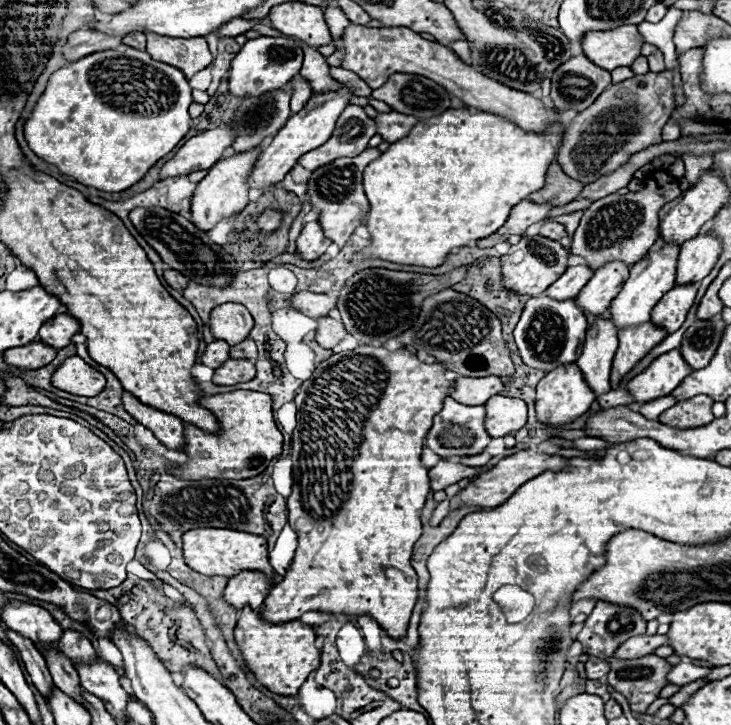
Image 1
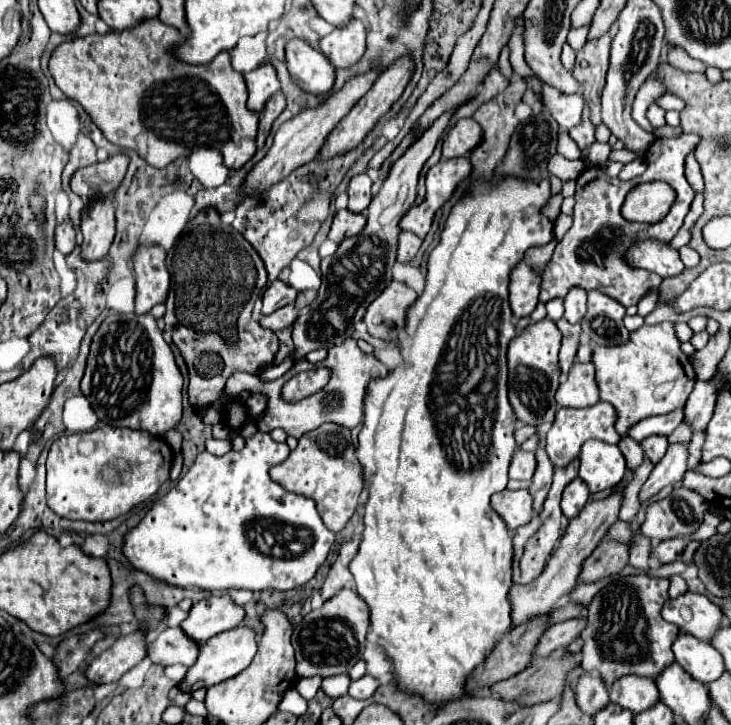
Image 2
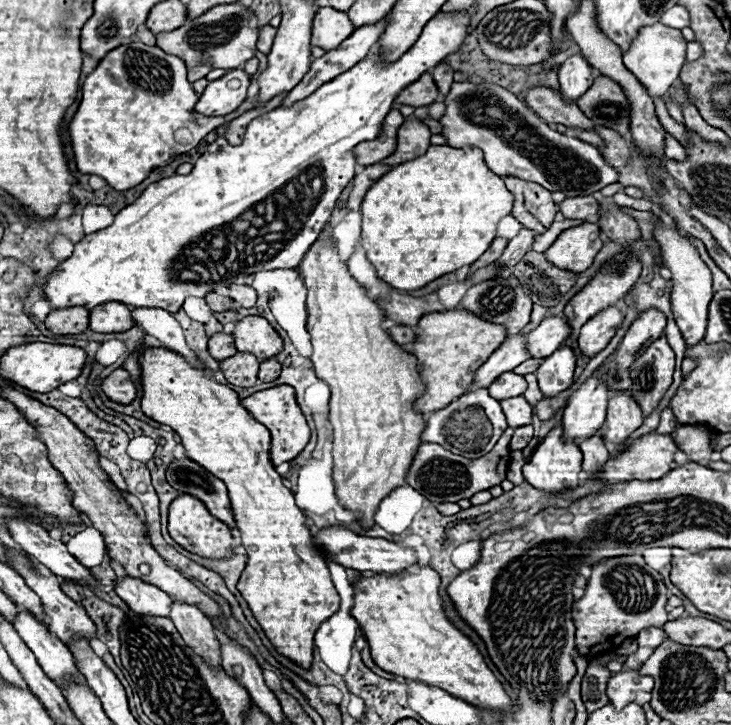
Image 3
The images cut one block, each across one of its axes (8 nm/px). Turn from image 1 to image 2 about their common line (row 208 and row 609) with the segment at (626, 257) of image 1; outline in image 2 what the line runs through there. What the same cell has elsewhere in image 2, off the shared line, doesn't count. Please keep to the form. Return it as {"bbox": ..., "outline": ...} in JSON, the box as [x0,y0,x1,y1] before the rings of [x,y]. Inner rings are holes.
{"bbox":[580,574,678,686],"outline":[[[648,574],[616,576],[588,604],[586,628],[580,634],[584,640],[582,668],[600,674],[606,686],[622,678],[622,674],[656,678],[674,660],[670,648],[678,636],[678,628],[660,616],[666,598],[670,598],[668,578],[652,578]]]}

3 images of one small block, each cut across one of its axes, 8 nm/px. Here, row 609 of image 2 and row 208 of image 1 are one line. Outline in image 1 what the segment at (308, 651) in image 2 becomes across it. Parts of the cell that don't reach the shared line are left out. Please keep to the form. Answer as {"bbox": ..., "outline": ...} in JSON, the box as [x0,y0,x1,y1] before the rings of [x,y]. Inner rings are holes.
{"bbox":[308,148,382,246],"outline":[[[368,148],[358,156],[338,158],[326,166],[320,166],[310,176],[310,182],[308,182],[310,202],[314,208],[320,210],[318,220],[322,224],[324,234],[338,246],[344,246],[346,240],[350,238],[350,234],[354,232],[354,228],[360,226],[362,220],[366,218],[368,202],[366,202],[366,196],[362,190],[362,172],[374,158],[380,158],[380,156],[382,156],[382,152],[378,148]]]}

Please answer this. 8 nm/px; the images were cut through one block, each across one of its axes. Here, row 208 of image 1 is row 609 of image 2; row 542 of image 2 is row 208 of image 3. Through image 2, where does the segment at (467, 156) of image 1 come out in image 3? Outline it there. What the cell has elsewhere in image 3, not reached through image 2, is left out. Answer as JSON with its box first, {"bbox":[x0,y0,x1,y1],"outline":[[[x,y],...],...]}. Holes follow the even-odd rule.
{"bbox":[360,146,514,290],"outline":[[[430,146],[426,154],[398,164],[370,186],[360,208],[362,246],[380,280],[398,290],[418,290],[434,278],[478,260],[496,238],[498,222],[512,212],[512,206],[514,196],[506,190],[502,178],[486,166],[480,148]]]}

